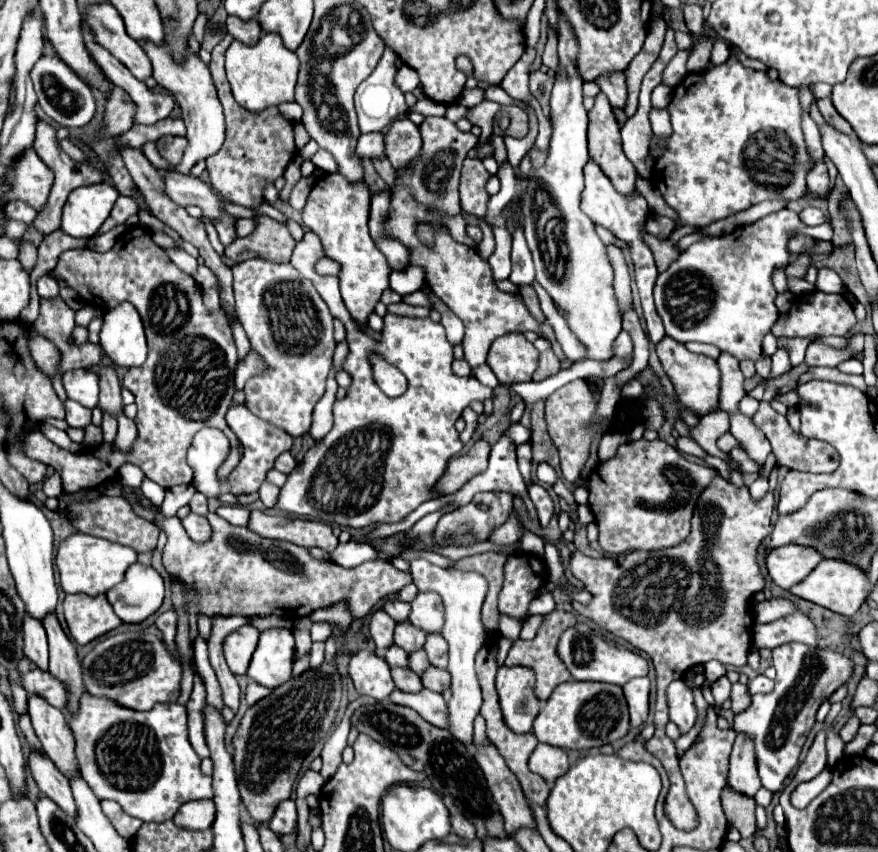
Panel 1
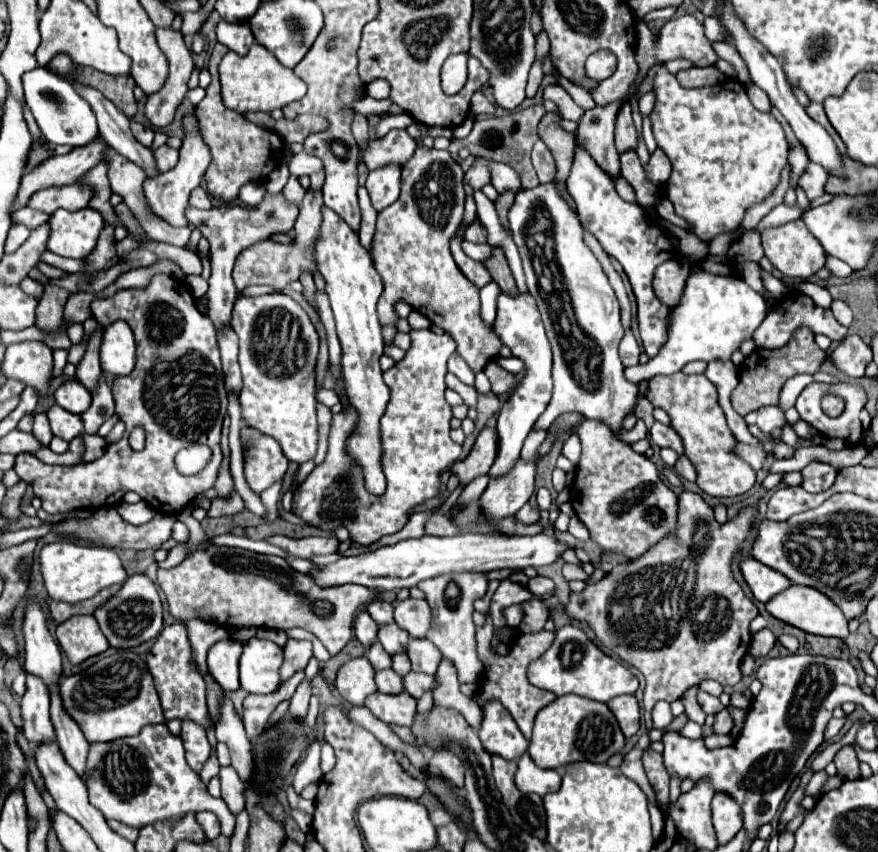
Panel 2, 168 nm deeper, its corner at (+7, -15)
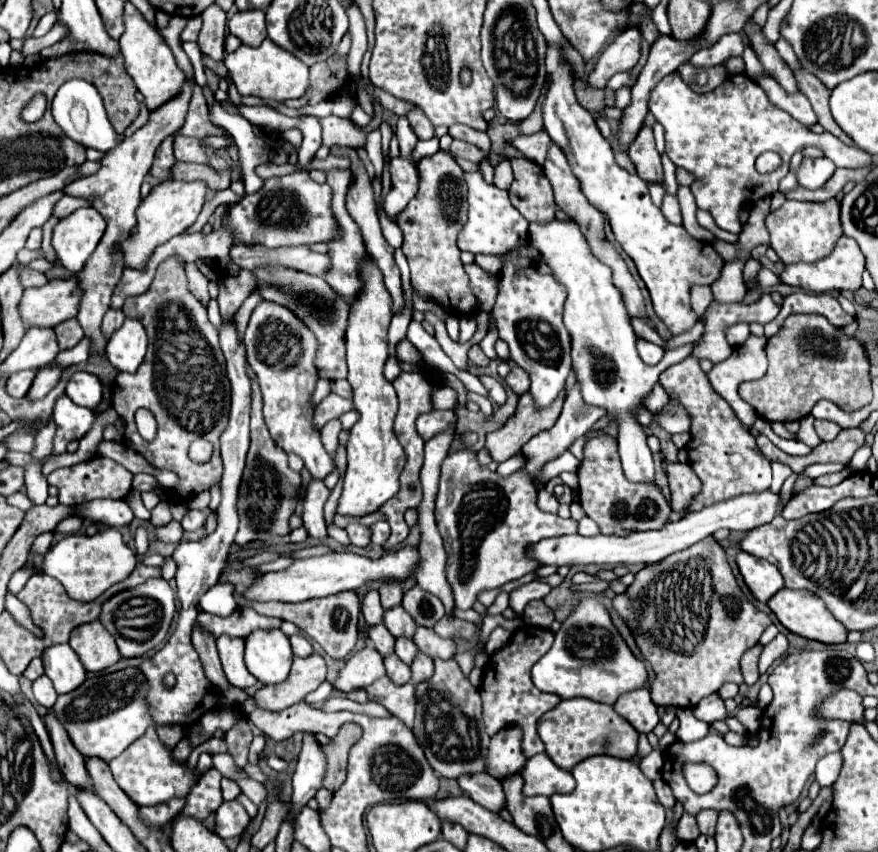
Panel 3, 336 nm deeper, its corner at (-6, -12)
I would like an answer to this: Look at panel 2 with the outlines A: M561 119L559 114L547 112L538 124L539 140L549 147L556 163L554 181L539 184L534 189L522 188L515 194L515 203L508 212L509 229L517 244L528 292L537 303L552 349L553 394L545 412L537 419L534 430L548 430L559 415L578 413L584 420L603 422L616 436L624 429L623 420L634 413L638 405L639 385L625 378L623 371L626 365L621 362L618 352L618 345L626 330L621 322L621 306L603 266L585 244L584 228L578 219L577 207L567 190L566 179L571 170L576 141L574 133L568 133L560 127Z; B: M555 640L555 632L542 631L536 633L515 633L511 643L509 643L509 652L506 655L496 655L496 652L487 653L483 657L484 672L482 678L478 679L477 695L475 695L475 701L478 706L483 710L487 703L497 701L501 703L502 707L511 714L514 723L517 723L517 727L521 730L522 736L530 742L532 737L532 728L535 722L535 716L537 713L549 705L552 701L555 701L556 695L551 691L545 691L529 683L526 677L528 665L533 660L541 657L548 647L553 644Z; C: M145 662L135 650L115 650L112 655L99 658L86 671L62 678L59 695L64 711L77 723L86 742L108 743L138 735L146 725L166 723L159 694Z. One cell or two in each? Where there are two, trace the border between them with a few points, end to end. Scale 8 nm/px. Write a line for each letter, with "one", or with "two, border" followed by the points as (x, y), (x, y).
A: two, border (552, 181), (556, 192), (577, 214)
B: one
C: one

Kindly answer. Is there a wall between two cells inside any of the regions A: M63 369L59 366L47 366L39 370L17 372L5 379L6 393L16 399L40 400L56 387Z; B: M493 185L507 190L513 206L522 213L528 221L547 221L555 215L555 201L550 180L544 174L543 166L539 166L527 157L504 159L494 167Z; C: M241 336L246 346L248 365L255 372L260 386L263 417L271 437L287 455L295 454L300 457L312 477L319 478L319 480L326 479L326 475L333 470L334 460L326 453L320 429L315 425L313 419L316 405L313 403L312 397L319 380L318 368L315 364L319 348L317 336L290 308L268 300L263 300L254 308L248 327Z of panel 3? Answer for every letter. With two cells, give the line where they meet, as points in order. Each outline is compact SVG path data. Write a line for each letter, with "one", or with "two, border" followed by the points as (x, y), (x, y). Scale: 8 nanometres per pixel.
A: two, border (38, 370), (26, 390), (25, 397)
B: two, border (510, 159), (512, 180), (507, 191)
C: one

